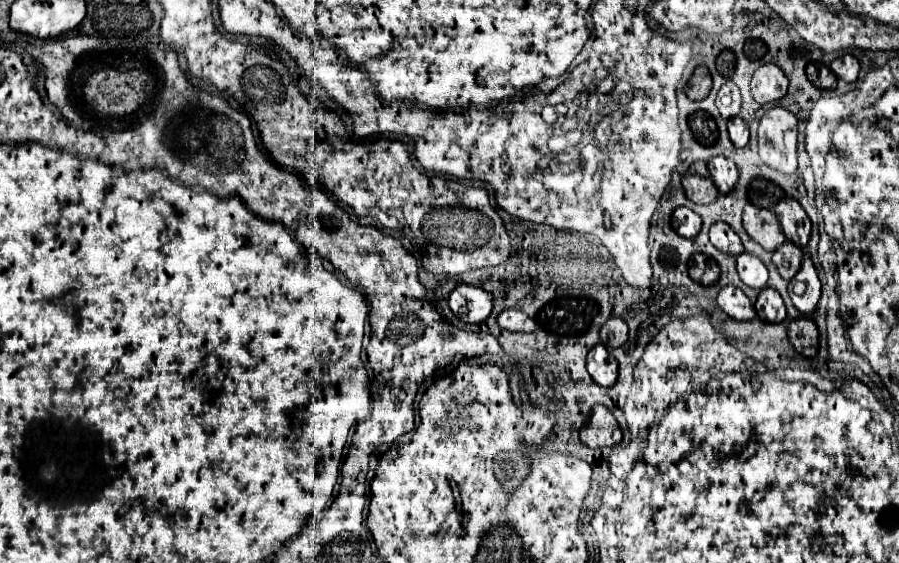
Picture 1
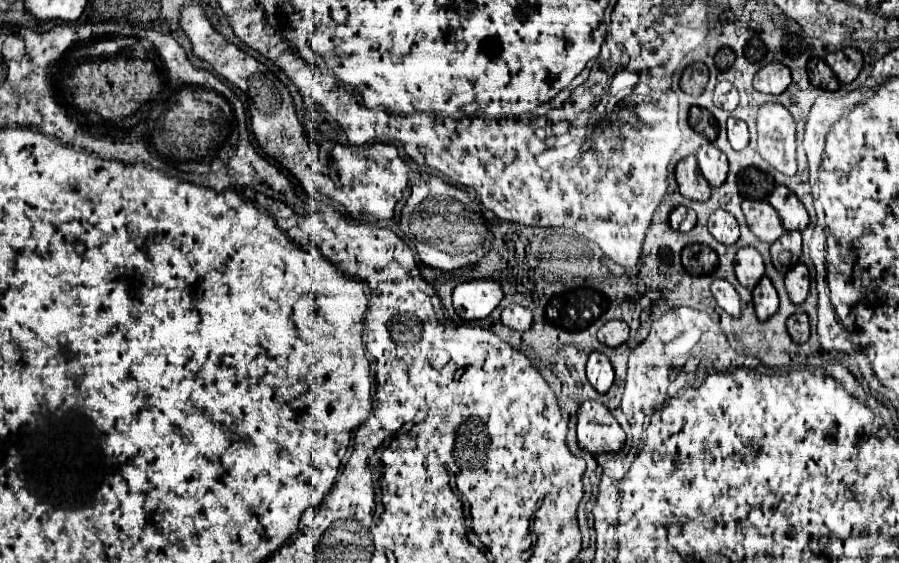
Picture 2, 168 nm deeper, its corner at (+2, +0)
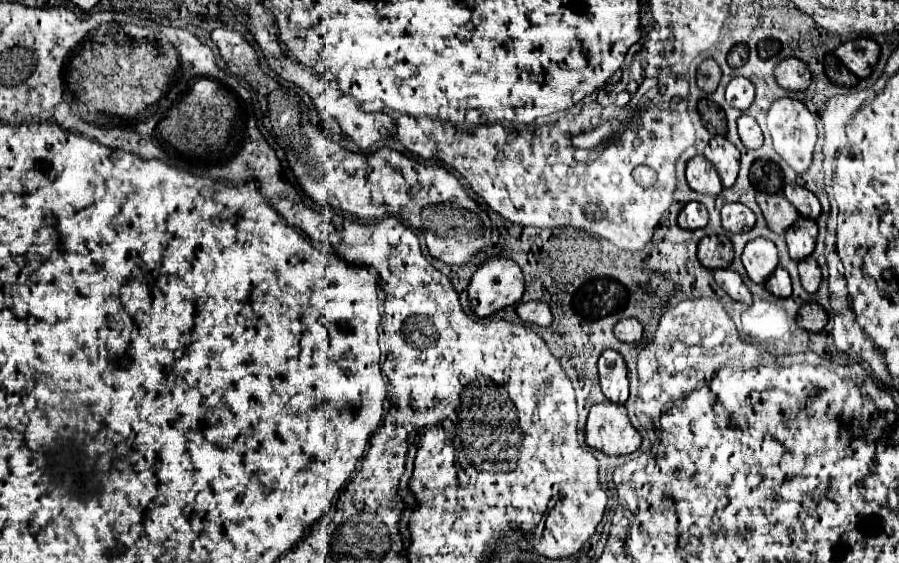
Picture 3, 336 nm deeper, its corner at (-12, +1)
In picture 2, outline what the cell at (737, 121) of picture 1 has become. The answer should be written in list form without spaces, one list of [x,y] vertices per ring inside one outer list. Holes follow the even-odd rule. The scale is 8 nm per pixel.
[[[729,117],[727,119],[727,133],[729,133],[729,143],[735,151],[741,151],[743,147],[749,145],[749,129],[747,129],[745,121]]]

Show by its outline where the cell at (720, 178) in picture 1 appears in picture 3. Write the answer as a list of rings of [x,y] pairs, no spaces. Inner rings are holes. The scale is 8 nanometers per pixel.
[[[713,136],[705,148],[705,158],[715,166],[725,188],[733,186],[739,172],[739,150],[723,136]]]

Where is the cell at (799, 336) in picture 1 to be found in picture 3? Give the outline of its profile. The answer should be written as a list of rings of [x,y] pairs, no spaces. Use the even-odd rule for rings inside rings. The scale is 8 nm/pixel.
[[[807,302],[799,308],[799,326],[809,332],[821,332],[827,324],[827,312],[817,302]]]

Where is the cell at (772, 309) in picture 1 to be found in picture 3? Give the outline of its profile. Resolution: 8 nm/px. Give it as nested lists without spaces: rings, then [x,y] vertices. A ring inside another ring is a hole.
[[[781,266],[775,268],[775,272],[769,276],[769,280],[765,282],[767,290],[773,294],[773,296],[779,296],[779,298],[785,298],[785,296],[791,296],[791,278],[787,274],[787,270],[783,270]]]

